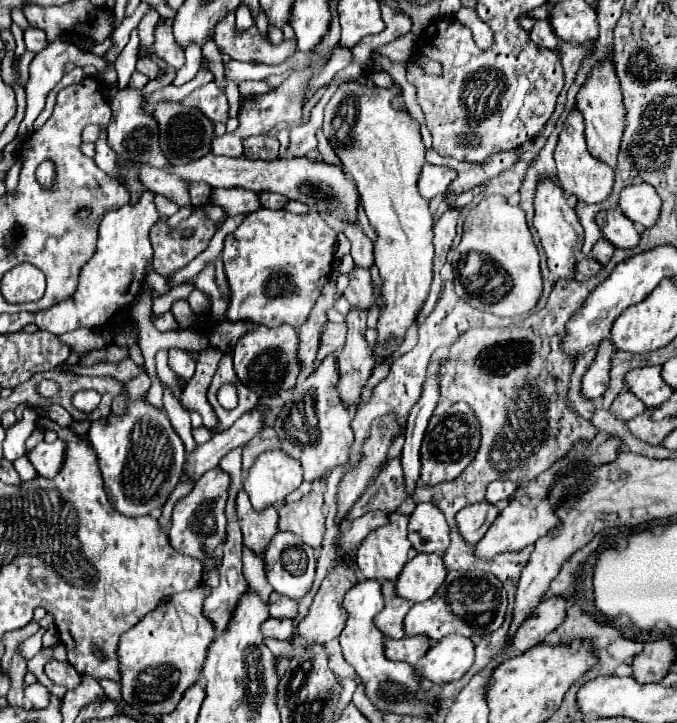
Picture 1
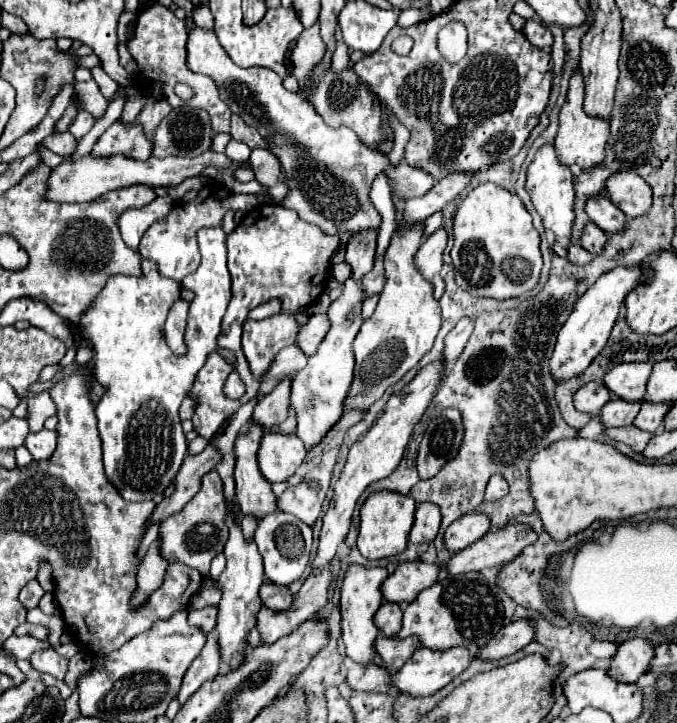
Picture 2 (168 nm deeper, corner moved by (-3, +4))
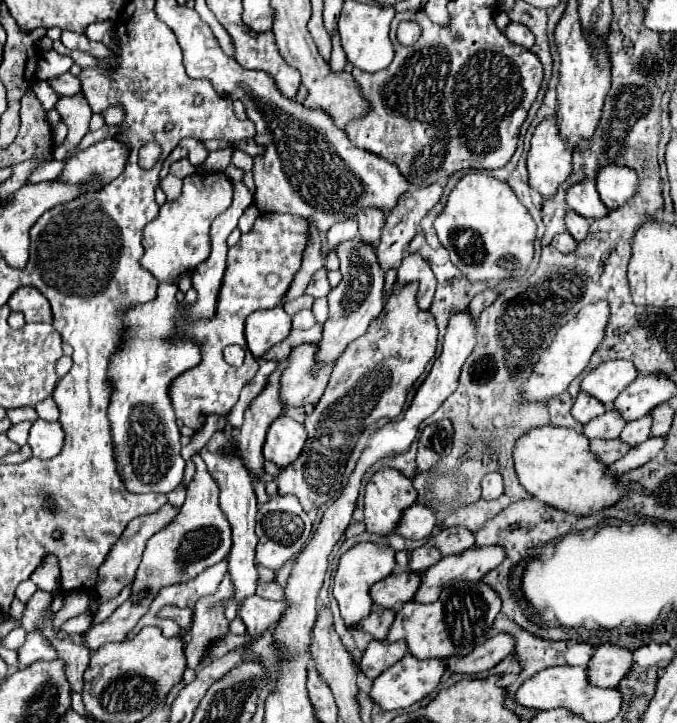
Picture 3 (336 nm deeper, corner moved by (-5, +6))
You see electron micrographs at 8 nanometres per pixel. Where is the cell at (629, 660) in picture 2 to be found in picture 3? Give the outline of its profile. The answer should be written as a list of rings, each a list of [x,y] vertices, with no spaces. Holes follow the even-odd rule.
[[[603,644],[595,648],[593,658],[587,664],[587,678],[599,688],[617,688],[619,680],[629,672],[633,664],[631,650],[621,646]]]

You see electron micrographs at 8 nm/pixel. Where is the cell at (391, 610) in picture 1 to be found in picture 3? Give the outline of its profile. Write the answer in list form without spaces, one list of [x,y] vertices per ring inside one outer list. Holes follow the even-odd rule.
[[[373,608],[371,614],[357,624],[357,630],[371,634],[375,640],[385,640],[391,624],[395,620],[395,610],[387,608]]]

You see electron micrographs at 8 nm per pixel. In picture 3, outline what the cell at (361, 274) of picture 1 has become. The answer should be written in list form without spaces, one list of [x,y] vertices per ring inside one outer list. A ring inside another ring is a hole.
[[[363,208],[355,214],[359,222],[359,236],[361,240],[373,244],[381,236],[381,228],[385,224],[385,214],[381,208]]]

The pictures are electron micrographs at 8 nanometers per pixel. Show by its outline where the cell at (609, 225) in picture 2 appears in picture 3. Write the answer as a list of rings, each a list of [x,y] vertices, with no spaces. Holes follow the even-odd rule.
[[[585,178],[577,184],[573,184],[567,190],[565,202],[571,210],[575,210],[577,214],[581,214],[583,218],[603,218],[607,214],[607,206],[603,206],[597,188],[595,188],[595,180]]]

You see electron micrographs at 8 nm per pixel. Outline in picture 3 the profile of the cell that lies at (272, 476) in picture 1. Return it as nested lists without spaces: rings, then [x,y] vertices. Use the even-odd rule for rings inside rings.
[[[279,416],[267,432],[267,440],[263,444],[263,456],[265,460],[271,460],[279,468],[283,468],[301,454],[305,440],[307,432],[303,424],[299,424],[289,416]]]

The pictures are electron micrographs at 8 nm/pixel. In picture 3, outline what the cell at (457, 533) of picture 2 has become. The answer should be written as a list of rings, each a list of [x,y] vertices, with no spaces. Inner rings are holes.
[[[445,528],[439,536],[431,536],[423,546],[409,554],[409,570],[421,572],[445,556],[469,550],[475,544],[475,534],[465,528]]]

